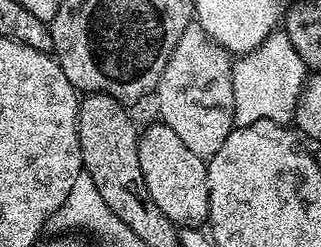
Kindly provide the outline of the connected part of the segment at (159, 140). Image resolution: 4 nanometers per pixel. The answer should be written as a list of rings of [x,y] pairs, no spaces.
[[[156,120],[153,121],[153,126],[148,126],[139,131],[138,134],[138,164],[142,168],[142,176],[146,179],[147,191],[150,192],[151,199],[154,200],[154,203],[158,204],[158,207],[161,208],[163,215],[169,218],[170,221],[177,228],[200,228],[207,223],[208,220],[208,209],[210,208],[210,188],[208,187],[208,163],[205,159],[194,156],[194,152],[190,152],[190,148],[186,148],[186,144],[182,144],[181,138],[169,128],[169,126],[164,125],[163,122]]]

